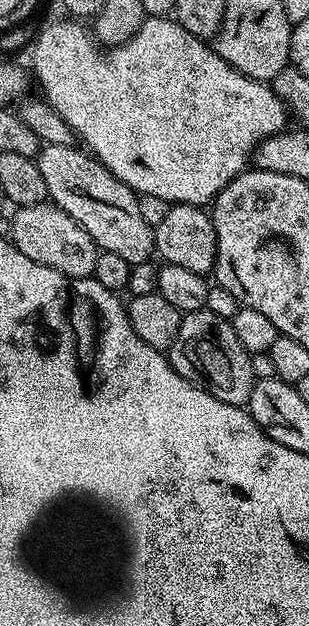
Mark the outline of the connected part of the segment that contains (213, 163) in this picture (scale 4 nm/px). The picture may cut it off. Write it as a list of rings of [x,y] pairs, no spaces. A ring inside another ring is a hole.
[[[145,17],[142,28],[133,38],[126,40],[121,46],[110,47],[97,41],[93,31],[89,27],[88,30],[84,27],[87,25],[76,20],[68,21],[72,22],[56,22],[53,26],[46,27],[44,31],[41,29],[35,35],[35,41],[30,46],[30,53],[32,52],[31,77],[34,79],[35,85],[36,82],[40,85],[39,93],[44,101],[52,105],[54,112],[58,112],[58,116],[62,116],[62,120],[66,120],[66,124],[70,124],[73,135],[79,141],[81,138],[85,142],[83,145],[86,147],[87,153],[91,154],[97,162],[101,162],[115,178],[122,180],[122,184],[135,190],[137,195],[158,196],[170,204],[203,207],[205,204],[211,203],[216,194],[222,192],[222,188],[229,186],[238,175],[249,169],[256,150],[267,138],[275,134],[283,134],[289,125],[290,111],[281,98],[272,91],[269,83],[246,76],[235,70],[230,64],[226,64],[226,60],[222,60],[222,56],[218,56],[216,49],[205,39],[192,35],[171,17]]]

